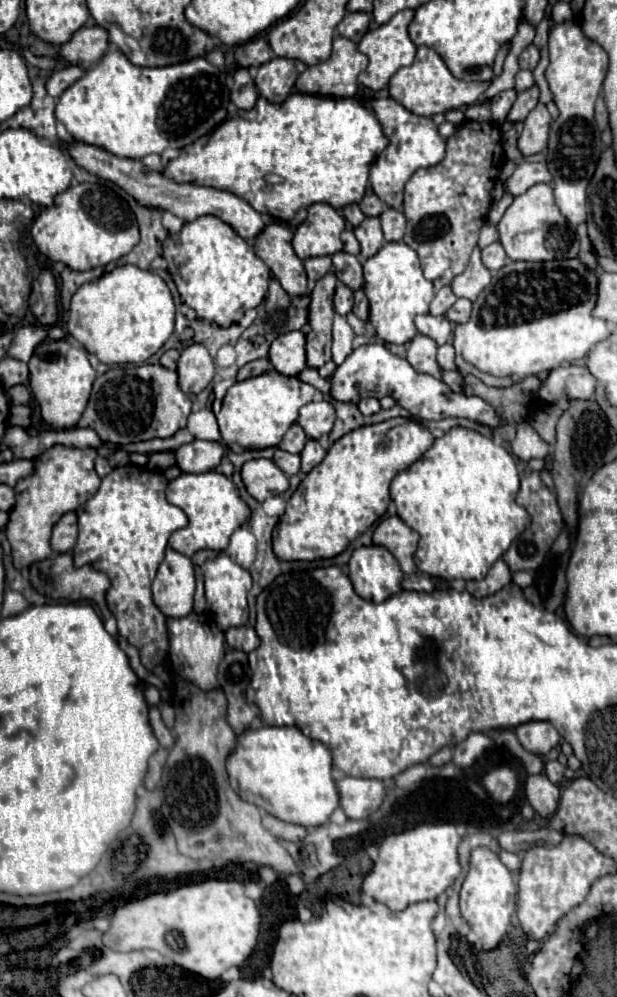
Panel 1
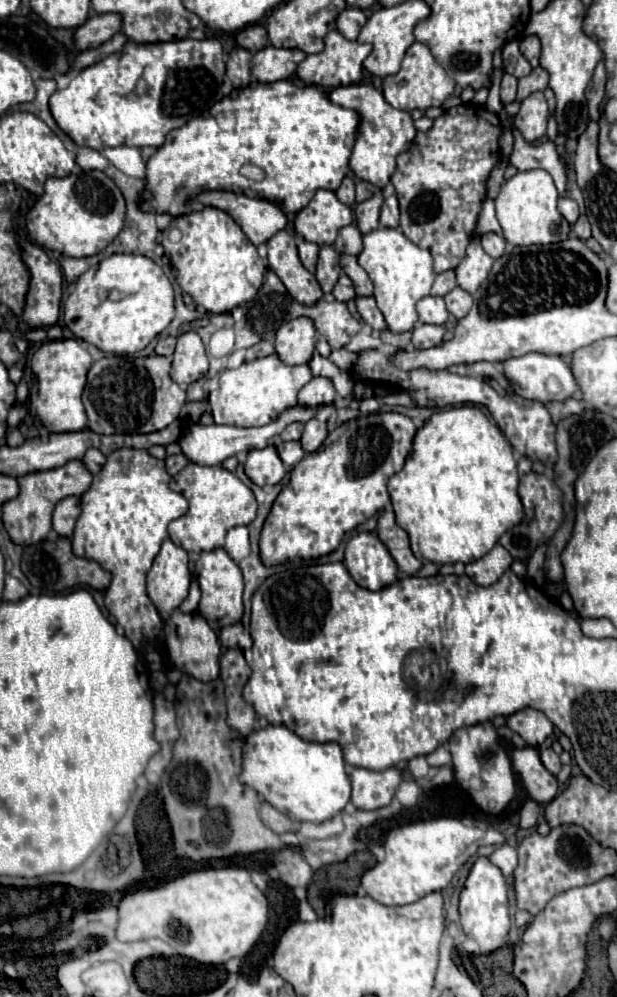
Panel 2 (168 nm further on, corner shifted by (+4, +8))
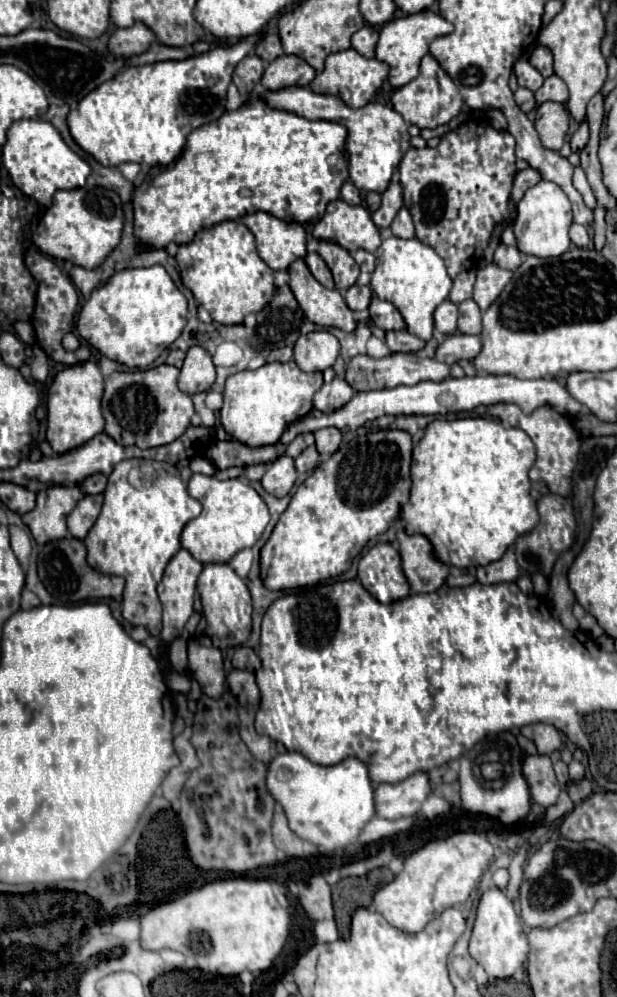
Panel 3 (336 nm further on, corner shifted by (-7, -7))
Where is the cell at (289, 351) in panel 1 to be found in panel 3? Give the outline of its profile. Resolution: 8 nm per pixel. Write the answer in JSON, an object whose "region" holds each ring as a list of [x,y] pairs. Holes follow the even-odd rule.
{"region":[[[312,331],[302,335],[294,347],[294,361],[304,371],[324,371],[334,365],[340,343],[330,331]]]}

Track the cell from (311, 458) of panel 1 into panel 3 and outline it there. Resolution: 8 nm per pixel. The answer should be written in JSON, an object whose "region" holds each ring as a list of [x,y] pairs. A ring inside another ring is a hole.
{"region":[[[336,427],[318,429],[314,435],[316,435],[316,449],[320,451],[320,455],[322,455],[324,459],[330,457],[330,455],[338,449],[338,445],[340,445],[340,441],[342,441],[342,431],[336,429]]]}

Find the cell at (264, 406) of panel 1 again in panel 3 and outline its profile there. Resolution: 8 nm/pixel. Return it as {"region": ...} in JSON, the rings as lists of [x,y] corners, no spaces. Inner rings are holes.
{"region":[[[296,361],[264,363],[250,371],[244,369],[226,379],[226,397],[220,411],[220,421],[234,439],[248,447],[276,443],[286,427],[312,411],[312,397],[322,387],[320,371],[302,371]]]}

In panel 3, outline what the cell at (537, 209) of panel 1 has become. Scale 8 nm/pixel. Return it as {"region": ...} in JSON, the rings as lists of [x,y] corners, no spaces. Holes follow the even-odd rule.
{"region":[[[542,179],[524,193],[522,201],[518,203],[518,215],[512,229],[518,239],[518,249],[522,253],[536,257],[558,257],[570,247],[570,237],[568,237],[570,225],[572,225],[570,199],[556,183]]]}

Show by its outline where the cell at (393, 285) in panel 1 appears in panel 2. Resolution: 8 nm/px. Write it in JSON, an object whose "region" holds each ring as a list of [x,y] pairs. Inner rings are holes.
{"region":[[[377,228],[363,236],[363,252],[359,254],[361,268],[369,274],[375,290],[373,298],[377,300],[377,308],[385,316],[387,328],[393,334],[407,332],[417,322],[415,304],[417,300],[429,296],[431,284],[435,280],[431,254],[423,248],[417,248],[401,228]]]}

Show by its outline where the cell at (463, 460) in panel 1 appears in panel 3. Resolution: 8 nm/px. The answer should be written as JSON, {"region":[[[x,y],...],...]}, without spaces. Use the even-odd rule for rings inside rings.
{"region":[[[434,419],[426,425],[424,437],[412,453],[410,501],[402,507],[406,533],[420,533],[434,545],[436,557],[454,567],[476,567],[492,563],[516,541],[518,535],[532,531],[538,523],[536,501],[530,495],[528,471],[536,461],[532,439],[516,427],[504,427],[498,419]]]}

